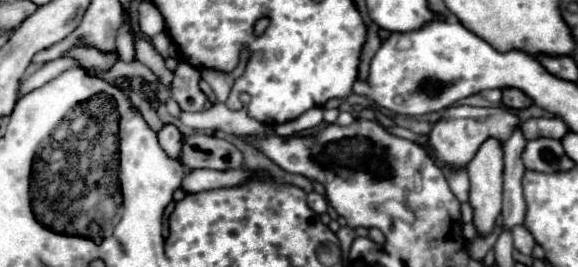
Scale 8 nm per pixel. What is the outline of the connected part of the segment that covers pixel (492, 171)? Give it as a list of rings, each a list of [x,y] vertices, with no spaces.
[[[489,138],[475,158],[467,164],[467,174],[471,180],[471,192],[469,192],[469,204],[473,208],[473,224],[475,230],[485,238],[493,232],[495,220],[501,214],[501,200],[503,200],[503,146]]]

